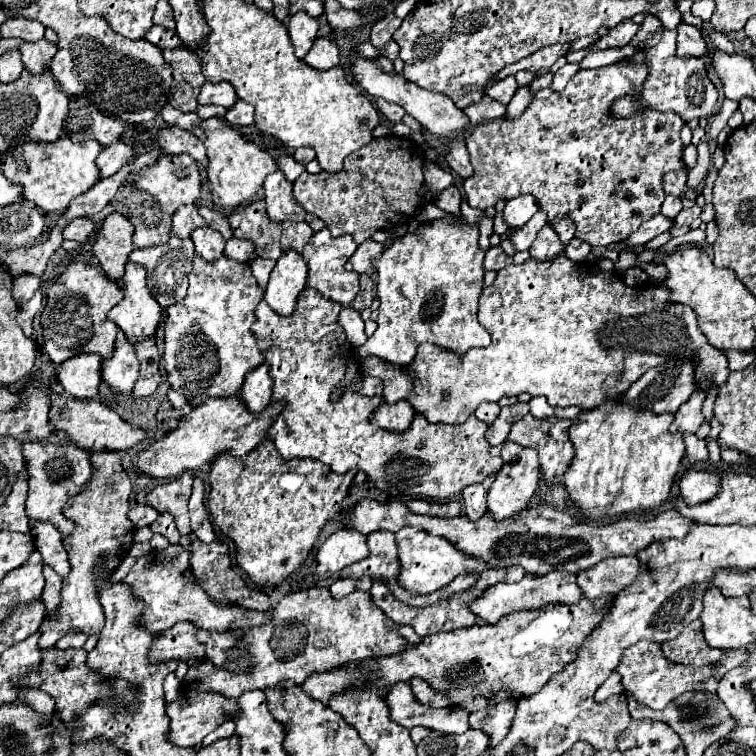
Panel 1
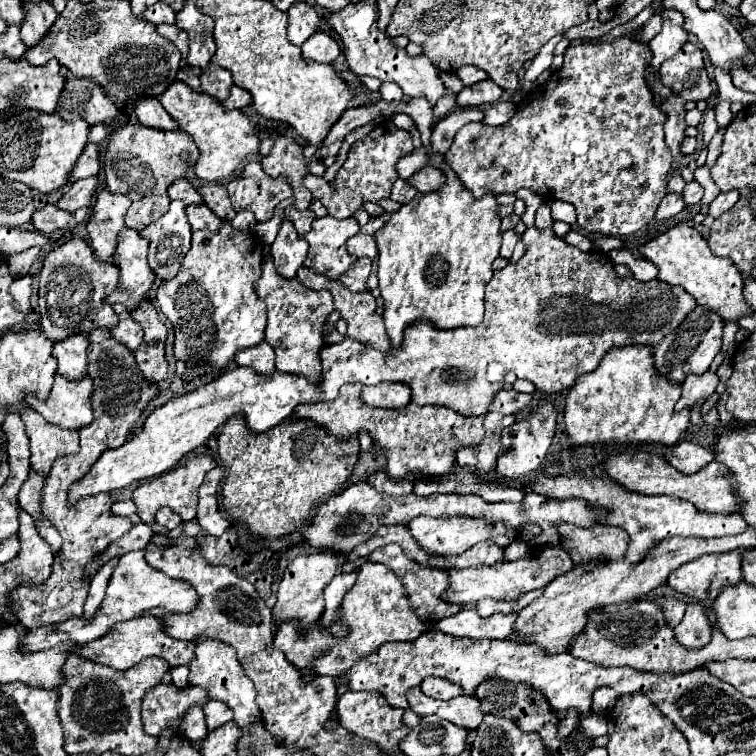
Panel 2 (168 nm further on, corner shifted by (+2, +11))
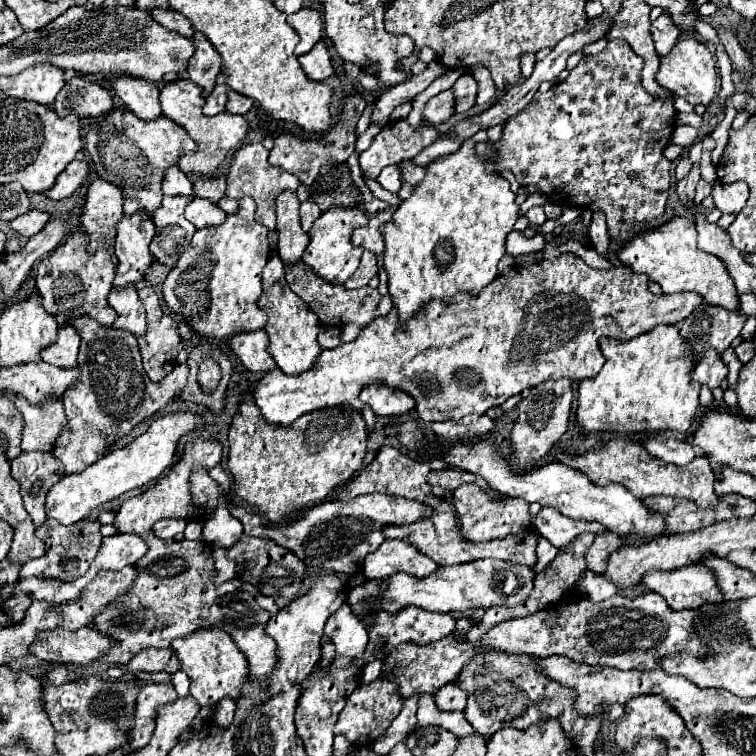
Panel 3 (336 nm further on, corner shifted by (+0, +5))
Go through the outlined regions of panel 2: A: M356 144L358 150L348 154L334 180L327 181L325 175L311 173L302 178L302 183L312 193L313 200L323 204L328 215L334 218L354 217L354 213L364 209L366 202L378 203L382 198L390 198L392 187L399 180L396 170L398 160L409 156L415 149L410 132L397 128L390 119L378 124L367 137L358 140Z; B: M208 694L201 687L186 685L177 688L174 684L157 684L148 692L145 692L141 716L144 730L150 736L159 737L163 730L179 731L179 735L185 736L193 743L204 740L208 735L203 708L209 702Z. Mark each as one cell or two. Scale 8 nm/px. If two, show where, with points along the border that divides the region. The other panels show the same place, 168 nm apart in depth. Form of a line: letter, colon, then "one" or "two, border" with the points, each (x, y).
A: one
B: two, border (202, 709), (199, 706), (195, 706), (181, 720), (178, 729)

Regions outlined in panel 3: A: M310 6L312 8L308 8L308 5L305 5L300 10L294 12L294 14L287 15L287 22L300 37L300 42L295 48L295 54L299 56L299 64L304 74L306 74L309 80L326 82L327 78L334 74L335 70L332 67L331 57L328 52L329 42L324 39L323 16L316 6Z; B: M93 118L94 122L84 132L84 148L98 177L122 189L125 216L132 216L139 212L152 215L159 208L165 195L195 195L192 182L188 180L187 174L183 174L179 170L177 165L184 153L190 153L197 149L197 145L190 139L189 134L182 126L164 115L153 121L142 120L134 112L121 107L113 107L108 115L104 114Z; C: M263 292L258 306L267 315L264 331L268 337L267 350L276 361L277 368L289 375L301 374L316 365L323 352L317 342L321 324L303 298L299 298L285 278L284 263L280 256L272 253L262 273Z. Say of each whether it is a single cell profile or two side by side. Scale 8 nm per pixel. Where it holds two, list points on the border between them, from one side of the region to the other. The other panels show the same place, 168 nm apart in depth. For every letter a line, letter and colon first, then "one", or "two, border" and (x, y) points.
A: two, border (323, 39), (321, 38), (299, 57)
B: two, border (176, 165), (172, 164), (164, 172), (161, 179), (161, 190), (165, 194)
C: one

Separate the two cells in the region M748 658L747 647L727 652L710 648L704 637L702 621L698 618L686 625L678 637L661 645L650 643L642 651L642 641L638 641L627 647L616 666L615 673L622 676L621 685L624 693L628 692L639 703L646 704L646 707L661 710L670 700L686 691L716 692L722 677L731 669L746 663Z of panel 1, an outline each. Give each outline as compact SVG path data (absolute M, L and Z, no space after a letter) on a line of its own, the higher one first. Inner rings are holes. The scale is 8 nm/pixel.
M700 618L691 621L678 637L661 643L661 646L667 659L690 667L714 663L725 653L724 650L710 648L706 643Z
M638 641L638 643L624 650L620 663L616 666L615 673L619 673L622 676L621 685L624 693L628 692L639 703L646 704L646 707L661 710L670 703L670 700L674 700L678 695L686 691L716 692L722 677L731 669L746 663L748 658L748 648L741 647L741 649L725 652L714 663L700 667L690 667L667 659L666 655L662 652L662 646L658 645L658 643L650 643L642 651L642 641Z

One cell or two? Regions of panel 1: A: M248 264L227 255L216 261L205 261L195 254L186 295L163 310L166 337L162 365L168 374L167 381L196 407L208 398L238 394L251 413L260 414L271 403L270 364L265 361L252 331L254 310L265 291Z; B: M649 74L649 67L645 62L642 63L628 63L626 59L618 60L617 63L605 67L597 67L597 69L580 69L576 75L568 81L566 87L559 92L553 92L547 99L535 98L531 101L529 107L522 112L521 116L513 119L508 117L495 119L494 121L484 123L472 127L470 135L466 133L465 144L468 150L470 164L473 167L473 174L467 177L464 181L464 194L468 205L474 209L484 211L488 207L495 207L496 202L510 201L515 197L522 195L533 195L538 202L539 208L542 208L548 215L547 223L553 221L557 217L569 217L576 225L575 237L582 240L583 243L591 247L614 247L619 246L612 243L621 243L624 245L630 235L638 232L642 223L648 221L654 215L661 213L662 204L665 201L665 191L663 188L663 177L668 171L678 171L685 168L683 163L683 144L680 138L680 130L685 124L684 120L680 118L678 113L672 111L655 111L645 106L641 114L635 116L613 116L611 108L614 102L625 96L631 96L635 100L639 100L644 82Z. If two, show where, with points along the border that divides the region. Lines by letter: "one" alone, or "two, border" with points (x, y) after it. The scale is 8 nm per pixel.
A: two, border (264, 362), (245, 375), (239, 394)
B: one

